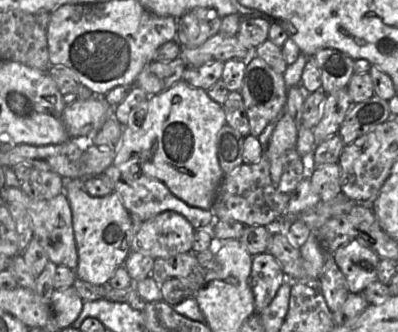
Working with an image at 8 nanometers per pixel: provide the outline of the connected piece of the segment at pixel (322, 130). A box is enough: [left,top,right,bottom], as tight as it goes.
[312,87,353,145]

